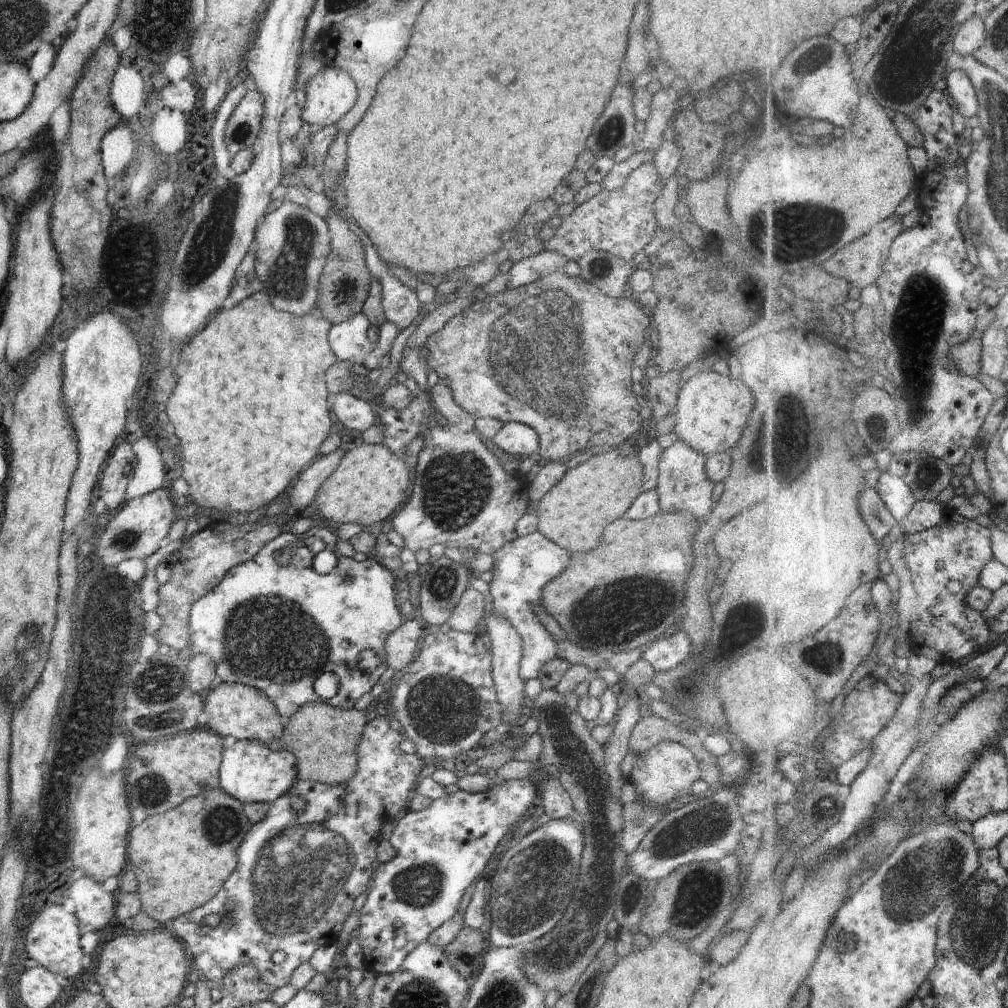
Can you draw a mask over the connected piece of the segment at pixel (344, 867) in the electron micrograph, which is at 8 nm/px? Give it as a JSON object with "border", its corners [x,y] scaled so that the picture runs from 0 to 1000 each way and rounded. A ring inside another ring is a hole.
{"border":[[[382,710],[373,711],[368,716],[365,715],[365,718],[359,728],[359,734],[355,736],[353,740],[353,752],[355,752],[355,764],[351,772],[343,778],[335,778],[333,780],[325,780],[321,777],[313,777],[311,775],[302,775],[295,773],[288,784],[284,786],[281,790],[278,790],[273,796],[269,797],[268,803],[259,815],[256,815],[249,819],[248,824],[244,827],[240,838],[236,843],[236,858],[234,859],[233,865],[222,875],[223,879],[214,887],[213,891],[210,894],[207,894],[205,897],[202,897],[199,901],[190,903],[183,909],[179,909],[174,913],[171,913],[169,917],[165,919],[171,927],[178,932],[179,935],[183,937],[185,945],[190,949],[189,954],[193,955],[194,958],[206,972],[210,972],[216,976],[222,974],[224,966],[234,962],[234,958],[242,958],[242,956],[250,955],[252,959],[255,960],[256,965],[258,966],[258,971],[269,981],[277,981],[282,978],[288,977],[290,966],[292,962],[296,961],[296,958],[299,958],[302,954],[308,954],[309,951],[315,943],[320,940],[330,942],[333,940],[335,935],[336,925],[340,922],[340,917],[350,905],[350,899],[352,892],[358,887],[362,887],[365,884],[365,877],[367,877],[367,872],[370,871],[371,853],[374,852],[374,840],[376,835],[379,833],[377,831],[377,823],[381,818],[381,815],[384,815],[386,813],[390,813],[391,810],[398,806],[405,797],[407,796],[407,791],[411,788],[411,783],[413,781],[413,775],[417,769],[417,765],[420,761],[419,752],[411,748],[403,748],[397,743],[397,737],[404,733],[402,728],[397,728],[393,724],[389,724],[387,720],[386,712]],[[230,891],[232,893],[232,903],[230,905],[224,905],[224,893]],[[208,907],[220,908],[224,907],[230,909],[232,917],[226,921],[222,917],[218,917],[198,929],[198,919],[200,913],[203,909]],[[273,944],[282,944],[284,947],[284,952],[278,957],[272,956],[269,949]]]}

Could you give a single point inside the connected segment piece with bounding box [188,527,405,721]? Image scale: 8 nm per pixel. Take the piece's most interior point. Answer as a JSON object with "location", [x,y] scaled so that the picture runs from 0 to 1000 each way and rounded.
{"location":[320,617]}

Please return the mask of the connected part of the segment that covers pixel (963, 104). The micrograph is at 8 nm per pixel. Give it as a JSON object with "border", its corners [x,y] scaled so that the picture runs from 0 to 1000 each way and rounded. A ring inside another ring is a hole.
{"border":[[[943,70],[939,75],[940,91],[945,94],[950,109],[959,118],[971,114],[973,102],[960,71]]]}

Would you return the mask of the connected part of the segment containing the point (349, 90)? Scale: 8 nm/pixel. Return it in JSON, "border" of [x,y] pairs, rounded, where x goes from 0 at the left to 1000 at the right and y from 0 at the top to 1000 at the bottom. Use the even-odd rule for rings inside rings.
{"border":[[[324,63],[306,79],[298,96],[302,100],[300,120],[327,126],[349,108],[354,99],[354,88],[341,69]]]}

